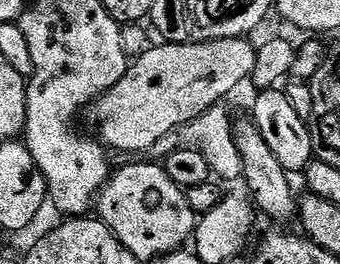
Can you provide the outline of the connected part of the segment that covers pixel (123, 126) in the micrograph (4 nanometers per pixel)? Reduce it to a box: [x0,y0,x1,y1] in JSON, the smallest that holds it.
[89,37,257,153]

